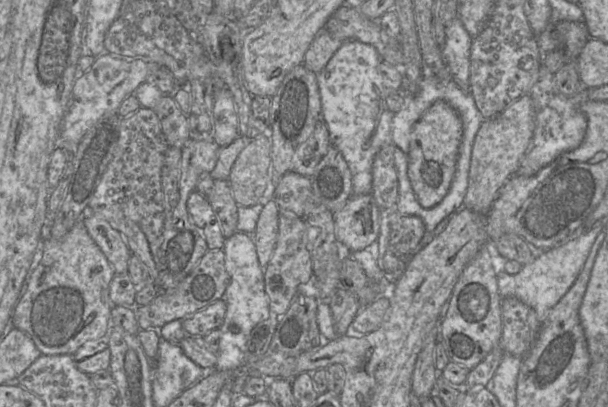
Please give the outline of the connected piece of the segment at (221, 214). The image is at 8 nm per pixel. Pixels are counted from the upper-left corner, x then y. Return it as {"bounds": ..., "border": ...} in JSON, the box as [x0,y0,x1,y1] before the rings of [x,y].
{"bounds":[207,180,238,239],"border":[[[214,180],[207,199],[227,239],[237,231],[238,204],[235,202],[228,180]]]}

